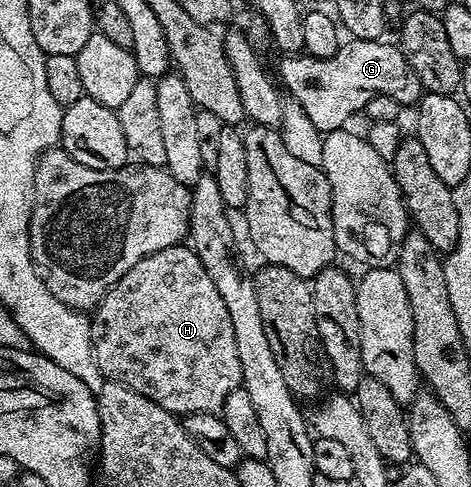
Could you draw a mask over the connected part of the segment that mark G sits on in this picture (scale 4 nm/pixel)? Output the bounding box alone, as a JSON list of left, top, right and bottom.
[277,38,423,133]

